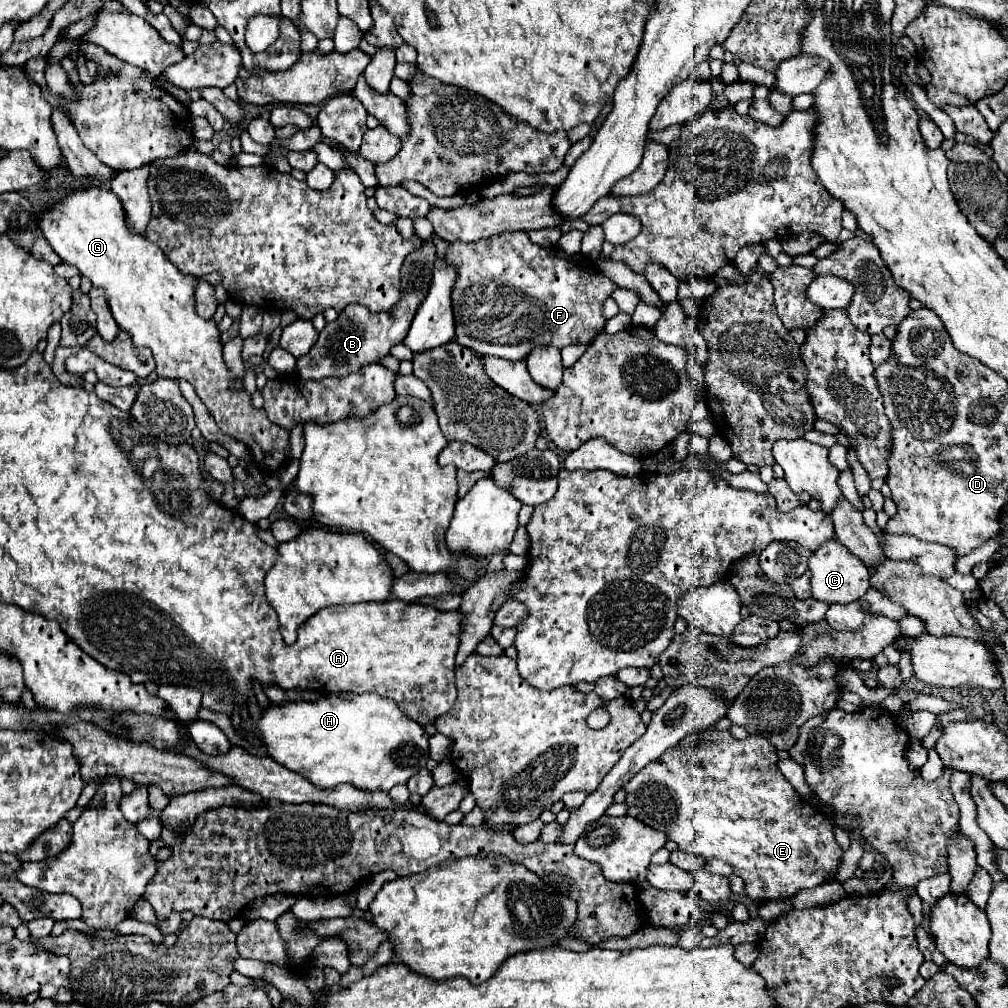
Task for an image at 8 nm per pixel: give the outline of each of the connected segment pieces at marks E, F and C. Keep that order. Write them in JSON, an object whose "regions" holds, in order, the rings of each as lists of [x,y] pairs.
{"regions":[[[[730,731],[704,733],[700,745],[686,751],[668,749],[660,759],[648,763],[628,781],[628,785],[624,785],[628,793],[628,815],[652,829],[668,833],[668,839],[686,853],[704,859],[716,857],[732,865],[734,873],[744,879],[744,891],[752,901],[790,899],[800,889],[832,881],[840,865],[842,847],[834,839],[832,823],[820,809],[812,807],[796,793],[790,781],[778,771],[776,763],[776,749],[764,737],[748,735],[738,741]]],[[[524,231],[502,233],[474,243],[452,243],[446,261],[458,265],[458,281],[452,289],[452,309],[456,319],[456,341],[476,353],[496,355],[508,361],[522,361],[536,347],[590,345],[604,331],[602,307],[616,285],[602,277],[596,265],[580,255],[572,257],[558,247],[546,249],[528,239]]],[[[836,539],[826,541],[808,561],[810,573],[812,573],[812,581],[810,581],[810,589],[812,589],[812,597],[818,601],[826,601],[830,605],[840,603],[852,603],[856,599],[860,599],[868,589],[868,567],[864,565],[864,561],[860,561],[856,555],[852,555],[848,549],[844,549],[844,545],[840,545]]]]}

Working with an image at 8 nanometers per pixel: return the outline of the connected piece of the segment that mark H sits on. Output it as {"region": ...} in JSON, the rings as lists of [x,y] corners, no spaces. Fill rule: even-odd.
{"region":[[[334,693],[324,695],[316,703],[298,701],[296,705],[272,705],[262,713],[258,723],[242,723],[244,731],[256,733],[268,747],[272,759],[276,759],[286,769],[300,773],[320,789],[328,789],[340,783],[350,783],[364,791],[390,791],[394,785],[406,785],[412,775],[416,775],[428,761],[428,739],[420,723],[406,717],[392,699],[382,699],[376,693]]]}

